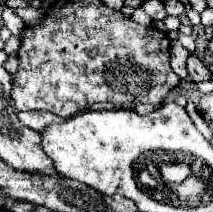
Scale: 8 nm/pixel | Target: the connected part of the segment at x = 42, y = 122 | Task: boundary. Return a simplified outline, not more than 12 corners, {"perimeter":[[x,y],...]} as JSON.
{"perimeter":[[18,112],[18,120],[42,132],[52,122],[62,122],[56,114]]}

